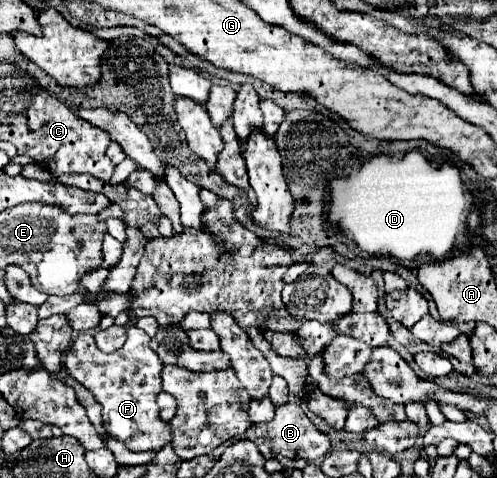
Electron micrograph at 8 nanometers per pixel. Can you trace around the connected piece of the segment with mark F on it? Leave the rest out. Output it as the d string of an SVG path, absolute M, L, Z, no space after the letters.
M127 327L127 341L115 353L103 353L95 345L91 333L79 333L77 341L65 355L67 373L83 383L103 407L103 427L117 441L133 451L161 451L171 443L171 425L161 421L157 409L157 395L161 391L159 357L149 347L149 335L137 327Z

